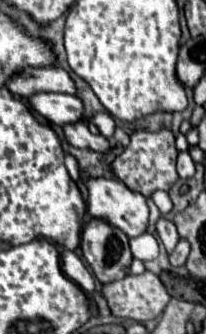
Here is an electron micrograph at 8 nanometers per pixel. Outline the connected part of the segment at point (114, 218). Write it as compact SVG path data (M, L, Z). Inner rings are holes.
M88 179L88 213L124 231L130 239L146 231L150 217L148 199L142 193L108 179Z

